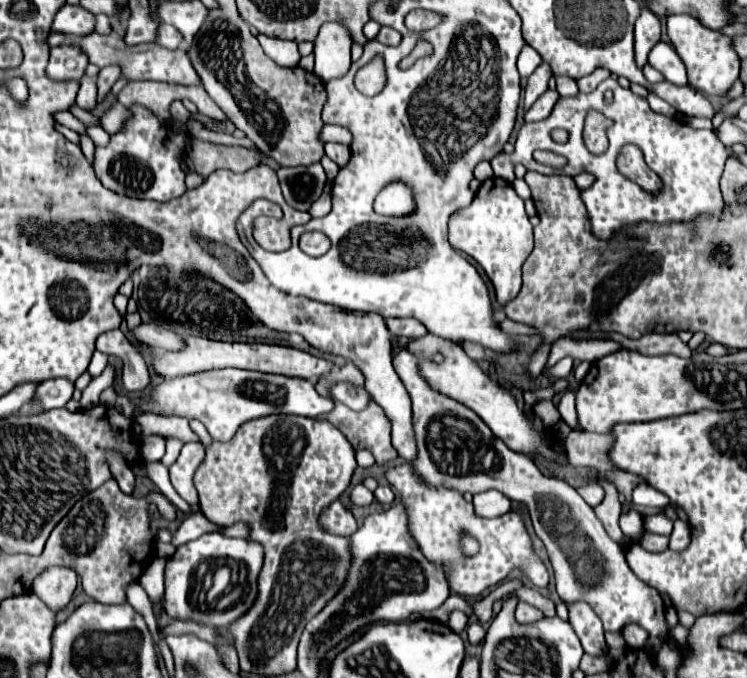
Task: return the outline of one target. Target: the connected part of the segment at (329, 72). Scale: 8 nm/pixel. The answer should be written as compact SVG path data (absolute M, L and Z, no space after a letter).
M343 21L325 23L314 41L315 75L323 81L343 77L351 65L353 39Z

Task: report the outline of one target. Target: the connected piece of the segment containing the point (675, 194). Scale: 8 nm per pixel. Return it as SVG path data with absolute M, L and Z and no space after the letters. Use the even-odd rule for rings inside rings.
M613 77L605 79L593 93L577 93L573 97L561 97L557 101L557 105L553 107L551 115L543 121L535 121L535 123L525 123L521 129L519 129L519 135L517 135L517 143L515 143L515 151L511 155L497 155L491 165L493 165L493 171L497 177L503 177L505 181L513 181L513 167L517 163L525 165L529 171L533 171L533 167L541 173L547 173L547 167L545 165L537 165L533 163L533 153L541 149L541 151L553 151L561 157L567 159L567 163L553 171L553 173L563 173L563 175L579 175L579 173L591 173L595 175L595 183L585 189L581 193L583 197L583 203L587 207L587 213L589 213L589 221L591 221L591 229L597 237L601 239L609 239L613 237L613 233L617 229L623 229L627 225L637 225L639 221L657 221L657 223L669 223L669 221L691 221L695 219L699 213L719 213L723 209L723 199L721 199L721 189L719 189L719 177L721 177L721 171L723 171L723 165L725 165L725 159L727 159L727 153L725 153L725 147L723 143L717 139L717 135L713 131L695 131L687 125L683 125L683 121L677 121L675 117L665 117L665 115L659 115L655 111L651 111L651 107L647 105L647 101L639 95L635 95L631 89L623 89ZM611 89L613 91L613 101L607 103L605 101L605 91ZM589 109L597 109L601 111L603 115L607 115L609 119L615 121L615 125L611 129L607 129L609 133L609 149L601 155L591 155L591 151L583 145L583 121L585 121L585 115ZM553 129L565 129L569 133L569 141L565 145L559 145L559 143L553 143L551 141L551 131ZM627 143L635 143L637 147L643 149L645 153L645 161L647 165L661 177L661 191L657 195L651 195L647 193L645 189L641 189L637 183L625 179L617 167L615 167L615 159L617 159L617 153L623 145Z

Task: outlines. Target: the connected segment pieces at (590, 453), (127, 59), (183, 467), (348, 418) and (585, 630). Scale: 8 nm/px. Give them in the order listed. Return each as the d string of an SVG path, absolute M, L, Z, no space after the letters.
M571 431L565 439L567 457L575 467L587 467L595 471L615 469L607 457L607 449L613 445L609 435L593 435L589 431Z
M91 33L87 37L81 37L75 41L87 55L89 55L89 63L101 67L107 65L117 65L121 69L121 75L129 81L163 81L163 83L173 83L173 85L201 85L199 75L195 73L187 53L183 49L165 49L157 43L143 43L137 47L129 47L125 45L125 41L121 41L117 35L99 35L99 33Z
M185 443L177 461L169 467L169 477L171 477L175 491L189 505L199 503L199 495L197 495L195 485L193 485L193 475L204 457L205 449L201 443Z
M335 401L335 409L319 419L331 421L349 439L355 451L371 451L377 465L389 465L397 459L397 451L391 445L391 423L385 411L375 403L357 413Z
M567 603L569 609L569 623L573 625L585 653L589 655L605 655L605 637L601 619L587 603Z

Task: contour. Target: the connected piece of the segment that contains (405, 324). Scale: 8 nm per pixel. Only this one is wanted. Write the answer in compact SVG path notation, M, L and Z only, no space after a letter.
M413 317L387 319L387 327L393 335L411 337L411 339L415 339L415 337L427 333L427 329L421 327L421 323Z

